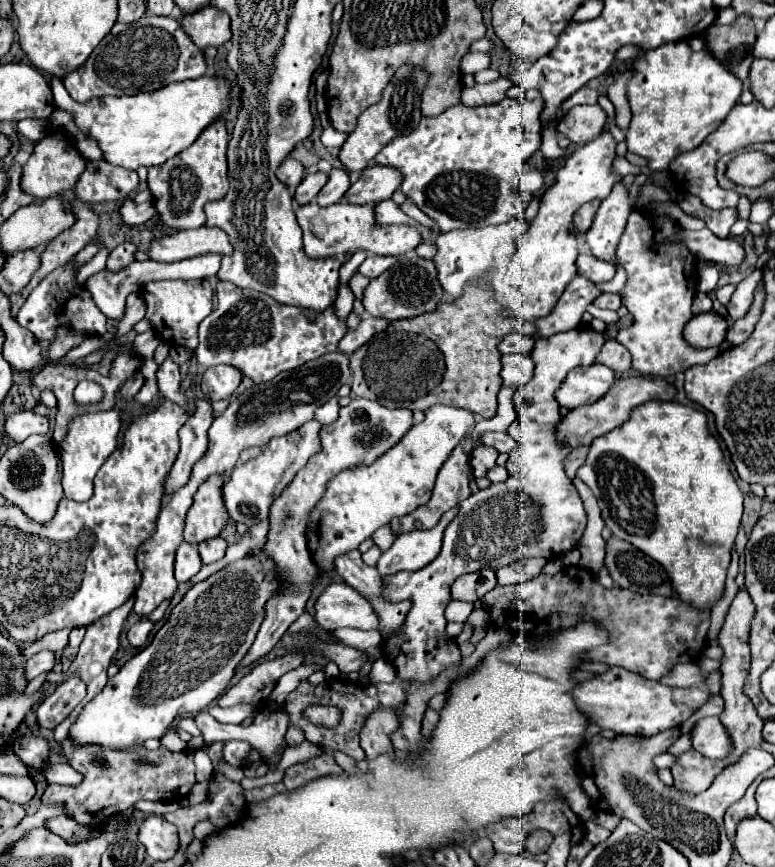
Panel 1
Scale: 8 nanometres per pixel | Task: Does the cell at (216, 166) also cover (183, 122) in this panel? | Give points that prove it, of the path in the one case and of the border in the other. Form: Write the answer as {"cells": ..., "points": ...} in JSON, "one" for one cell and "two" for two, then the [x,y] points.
{"cells":"two","points":[[164,163],[166,160],[172,159],[176,154],[180,154],[180,152],[189,148],[204,131],[204,128],[207,128],[212,122],[222,117]]}

